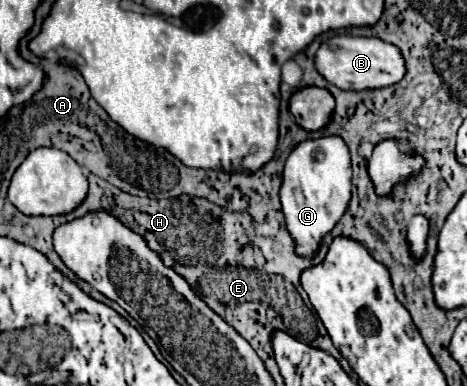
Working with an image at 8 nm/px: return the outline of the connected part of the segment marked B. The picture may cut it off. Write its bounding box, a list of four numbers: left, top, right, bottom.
[316,35,406,91]

